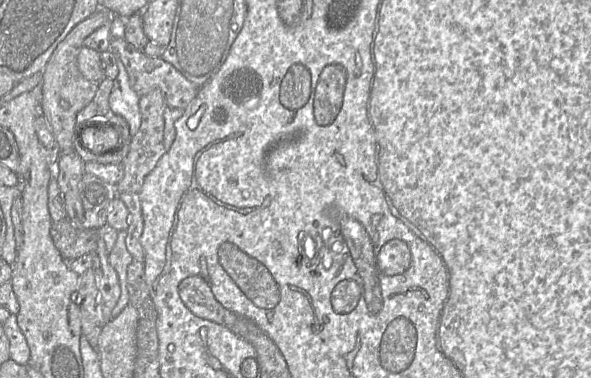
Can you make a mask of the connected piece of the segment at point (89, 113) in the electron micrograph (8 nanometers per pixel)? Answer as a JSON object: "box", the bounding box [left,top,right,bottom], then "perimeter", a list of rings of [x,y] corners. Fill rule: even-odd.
{"box":[77,78,132,140],"perimeter":[[[103,78],[98,84],[98,90],[92,101],[85,106],[77,115],[77,123],[80,125],[89,121],[94,121],[90,125],[98,123],[115,122],[112,124],[114,129],[121,136],[121,132],[116,128],[128,129],[128,140],[132,139],[127,121],[120,115],[115,114],[109,106],[109,97],[112,92],[114,81],[109,78]]]}

